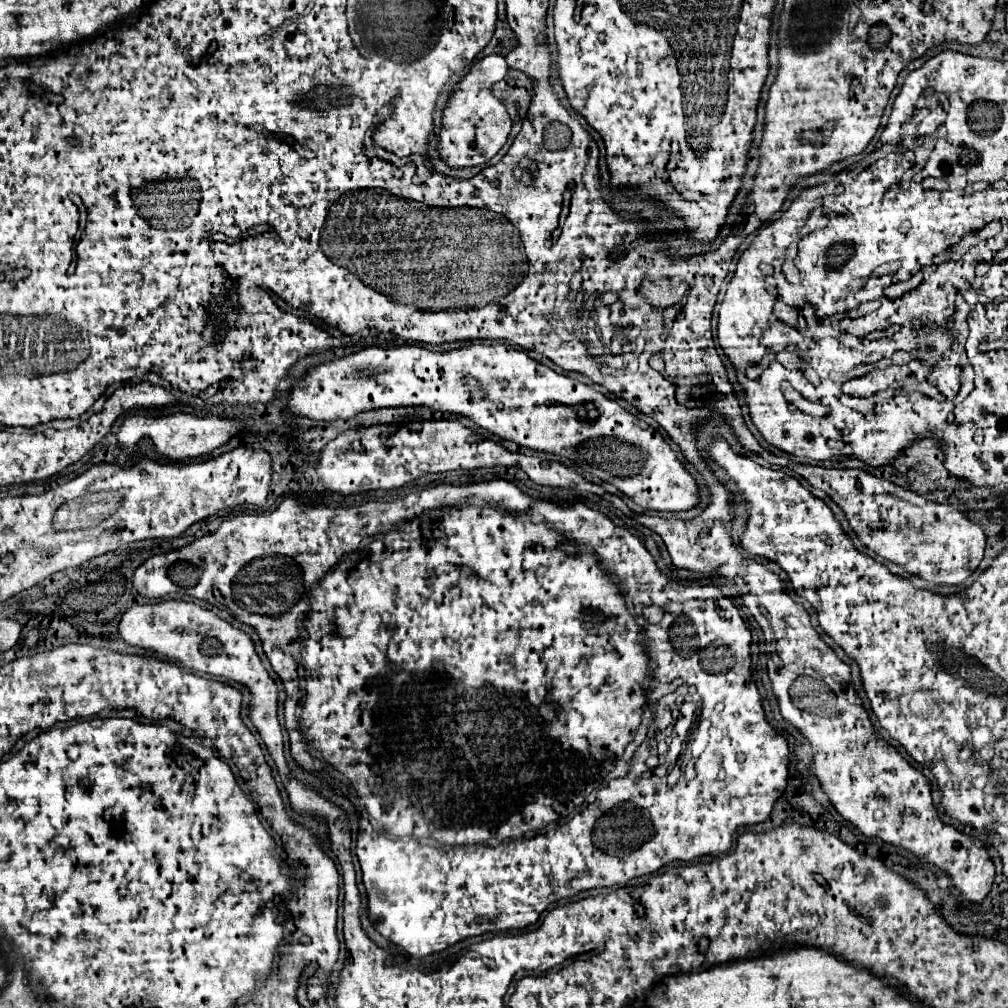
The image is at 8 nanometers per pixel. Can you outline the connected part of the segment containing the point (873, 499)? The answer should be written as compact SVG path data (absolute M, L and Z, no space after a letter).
M729 422L741 444L761 454L771 464L803 472L801 476L815 488L821 488L833 498L845 512L851 528L857 532L861 542L881 554L883 558L903 564L907 572L919 574L921 578L935 584L961 584L979 566L985 550L985 532L979 524L969 520L965 514L949 504L937 504L921 498L919 494L901 488L889 480L877 478L861 468L823 468L811 464L795 464L789 458L775 456L765 450L743 422Z

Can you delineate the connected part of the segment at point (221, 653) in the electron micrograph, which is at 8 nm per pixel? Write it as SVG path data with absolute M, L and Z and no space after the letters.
M165 600L165 602L159 602L159 604L135 604L135 606L131 606L123 614L123 618L119 622L119 634L127 644L151 650L157 656L167 658L169 662L181 664L183 668L189 668L189 670L195 670L195 672L211 672L213 676L223 676L227 680L233 680L233 682L249 686L249 690L253 694L251 720L255 724L255 728L259 730L259 734L261 734L265 746L269 748L271 756L273 758L285 758L285 754L283 754L283 734L281 734L279 720L277 720L277 686L275 686L273 678L267 674L267 670L263 668L261 658L259 658L259 654L255 650L255 644L253 644L253 640L249 638L247 632L231 626L229 622L225 622L223 618L213 614L211 610L201 608L195 602Z

